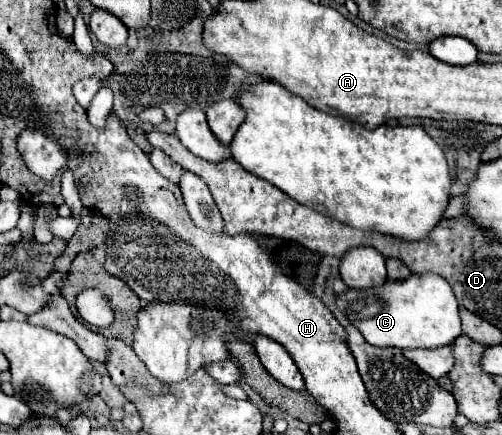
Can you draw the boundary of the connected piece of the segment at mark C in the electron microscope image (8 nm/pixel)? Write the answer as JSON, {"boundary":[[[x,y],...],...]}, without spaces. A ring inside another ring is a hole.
{"boundary":[[[435,273],[409,275],[403,281],[385,281],[371,289],[347,289],[335,295],[335,301],[349,323],[375,347],[435,349],[451,345],[451,341],[461,335],[459,303],[455,301],[451,285]]]}

